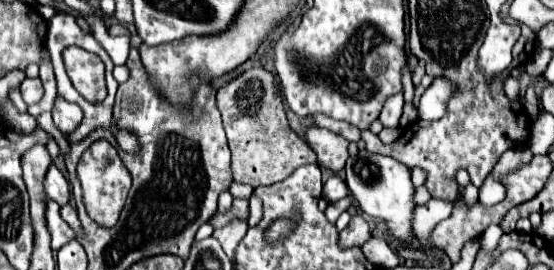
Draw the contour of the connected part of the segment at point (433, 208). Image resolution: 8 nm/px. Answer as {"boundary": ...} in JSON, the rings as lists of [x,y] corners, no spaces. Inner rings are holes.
{"boundary":[[[431,199],[427,205],[415,207],[415,215],[413,215],[413,231],[415,237],[421,243],[423,251],[433,251],[435,247],[429,243],[431,239],[431,231],[435,229],[437,223],[441,223],[443,219],[447,219],[453,211],[453,203],[449,201],[441,201],[441,199]]]}

